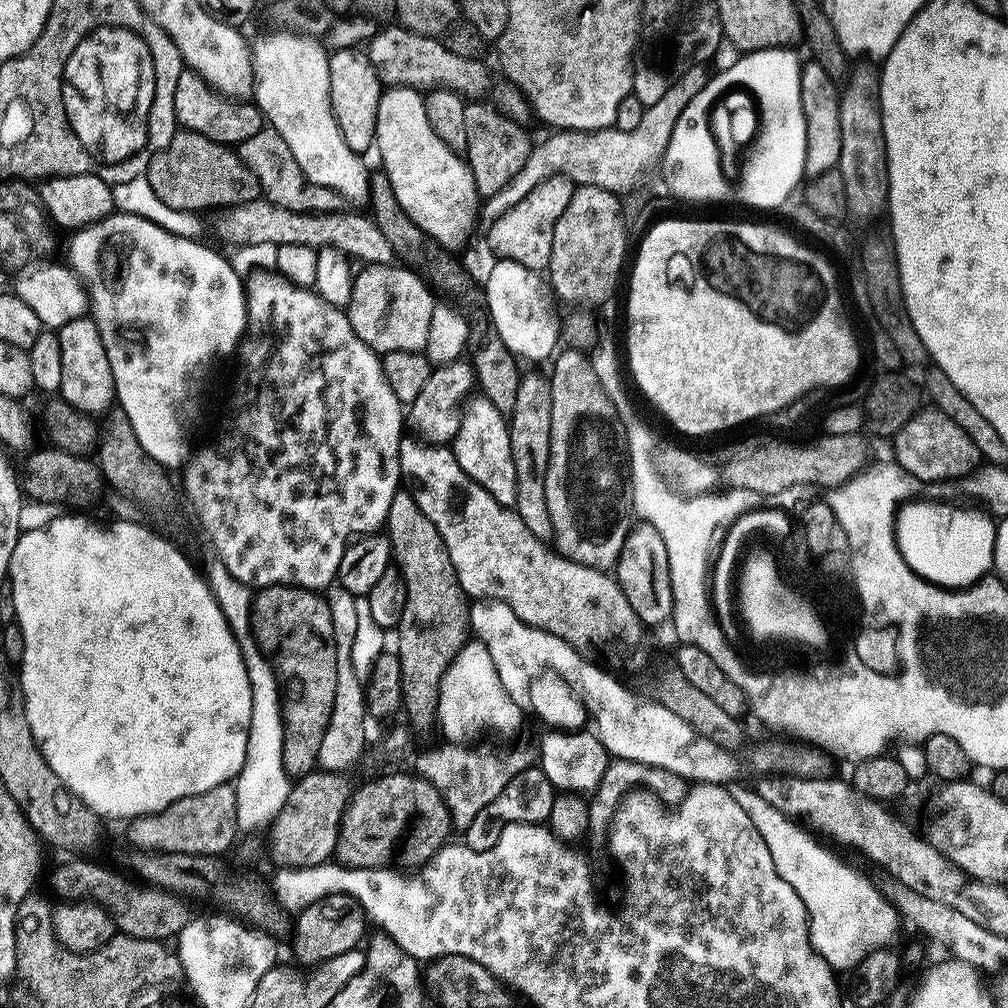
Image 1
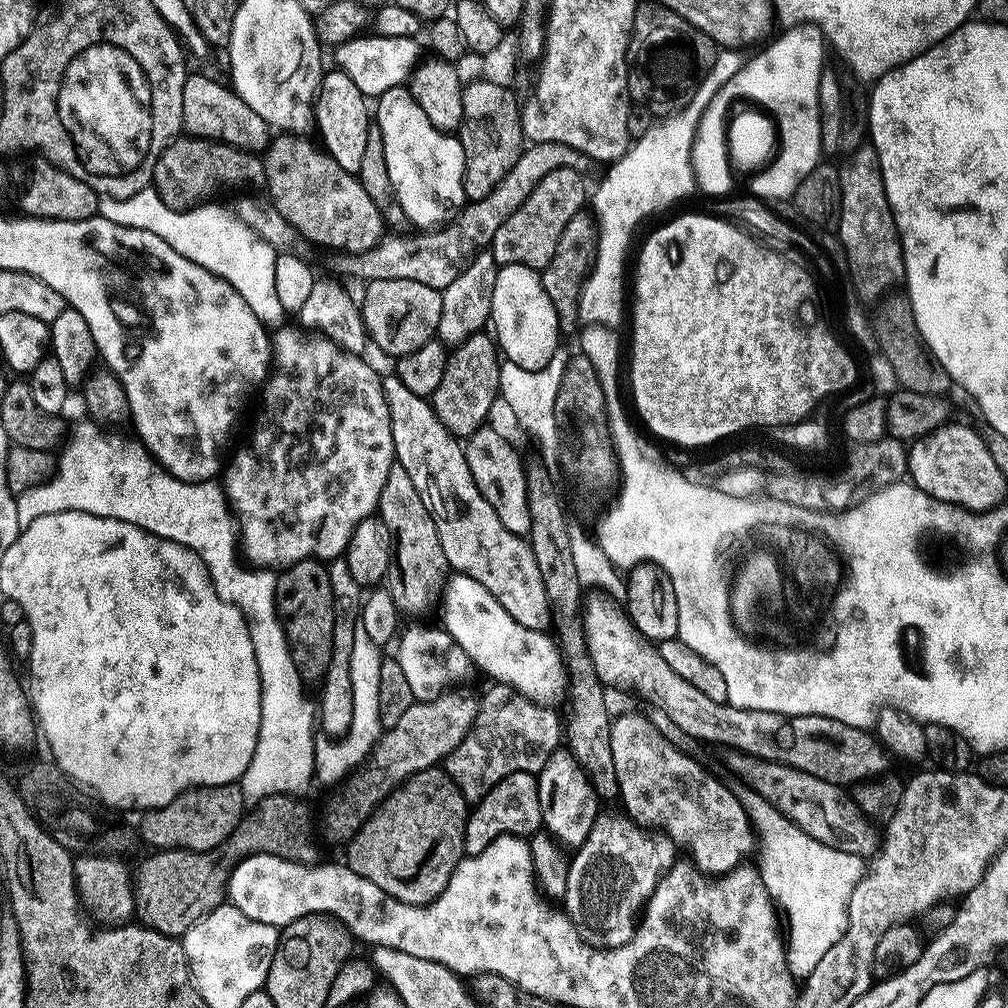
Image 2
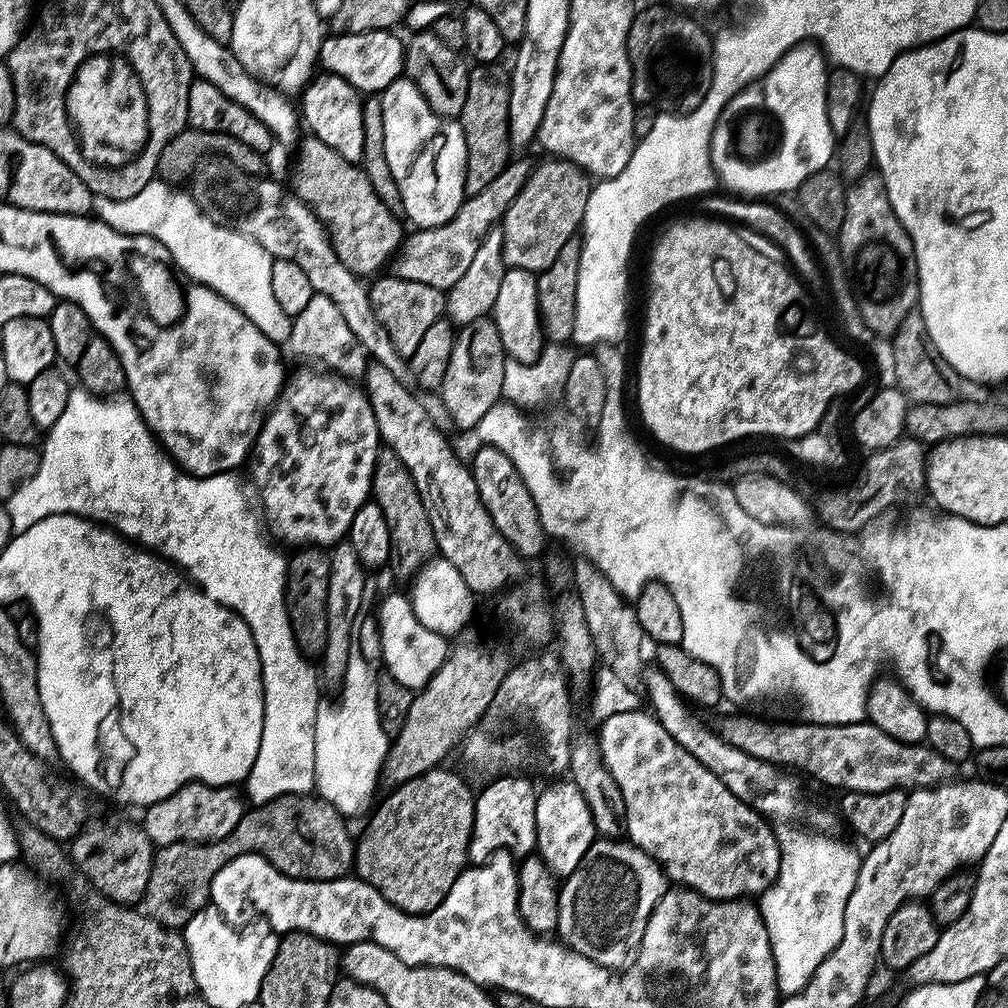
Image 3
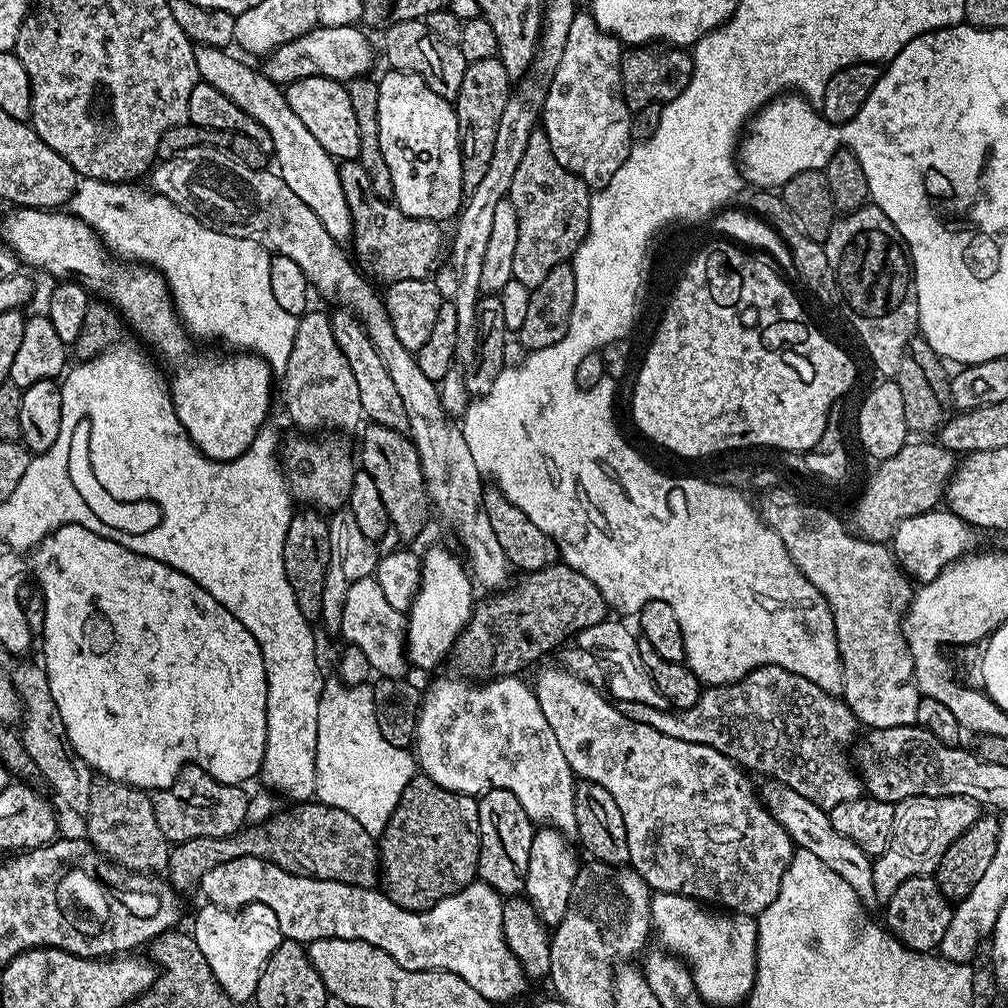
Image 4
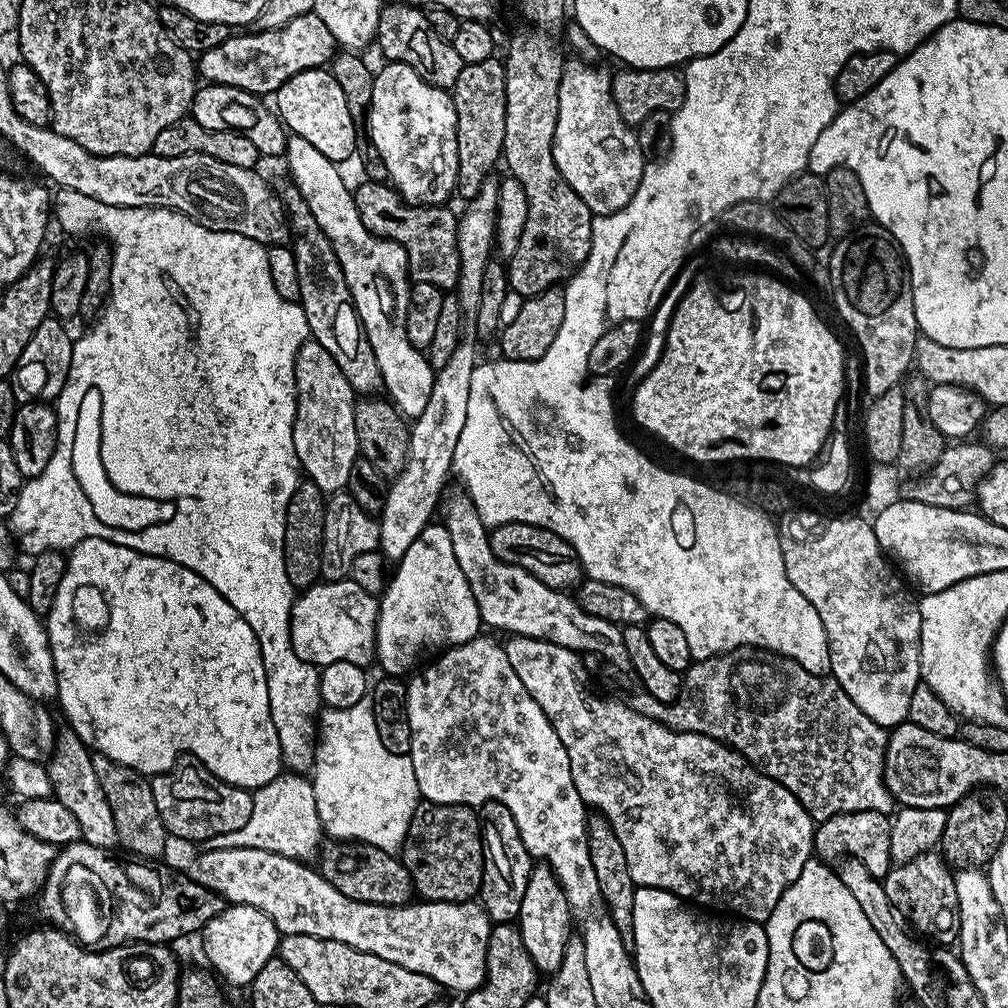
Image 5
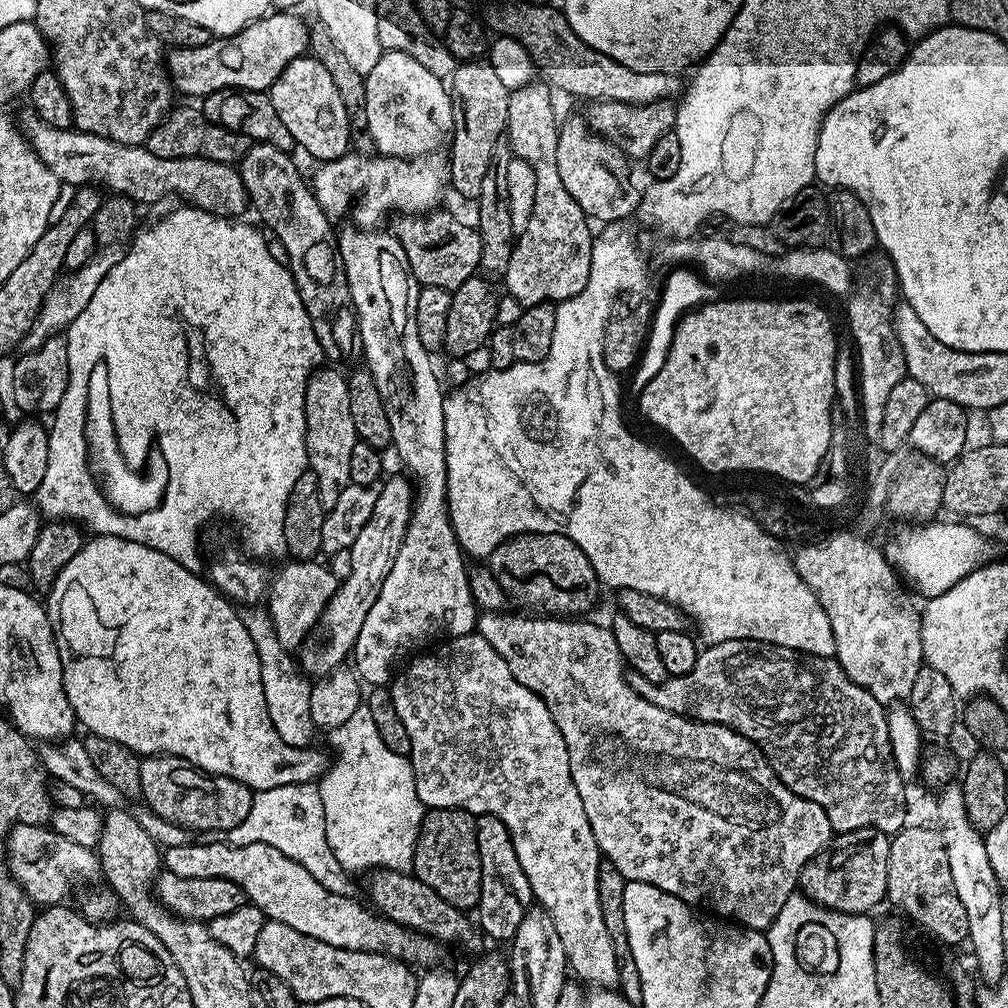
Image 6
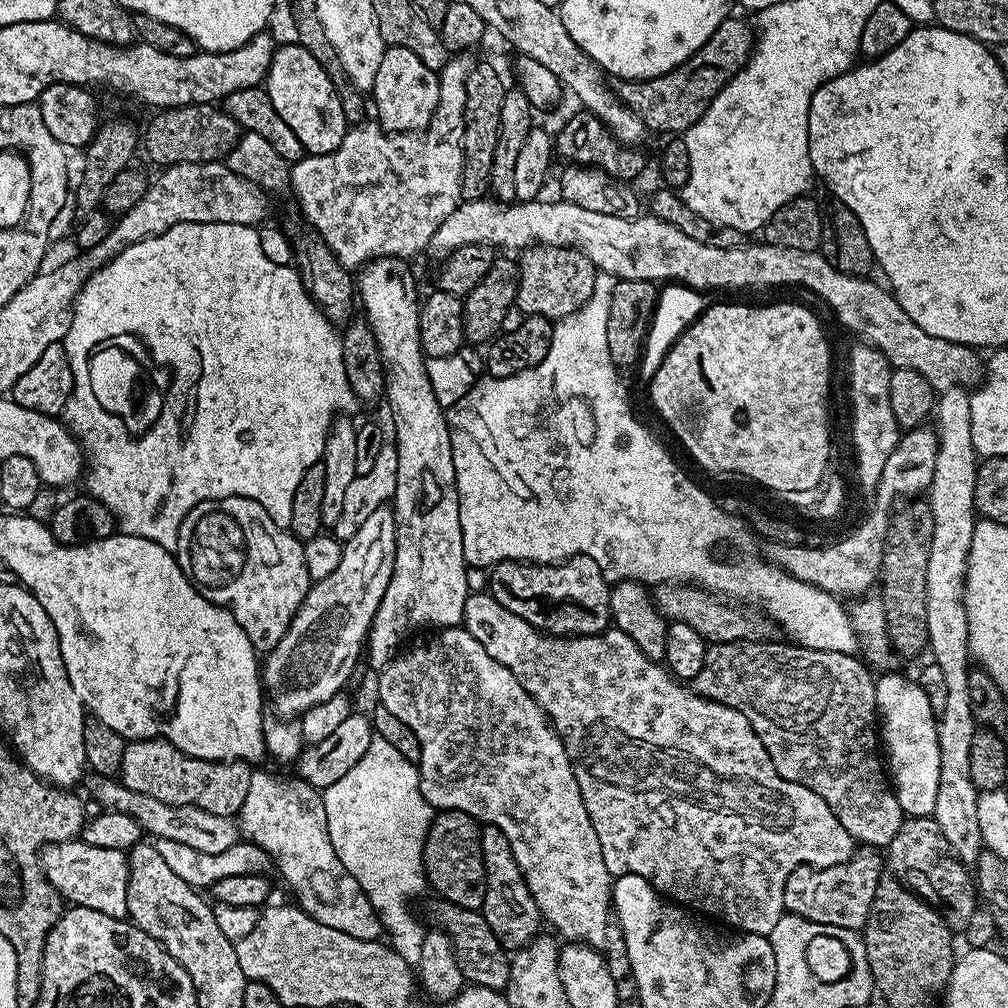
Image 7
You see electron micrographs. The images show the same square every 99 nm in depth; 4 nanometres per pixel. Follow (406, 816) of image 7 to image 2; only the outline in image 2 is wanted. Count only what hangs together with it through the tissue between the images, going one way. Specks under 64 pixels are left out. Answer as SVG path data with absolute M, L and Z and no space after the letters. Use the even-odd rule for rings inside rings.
M358 626L354 630L354 650L350 650L350 682L352 683L352 714L341 744L320 744L314 748L314 776L317 781L332 783L340 776L345 777L375 747L382 733L380 715L378 714L378 670L382 659L381 645L370 640L364 628Z

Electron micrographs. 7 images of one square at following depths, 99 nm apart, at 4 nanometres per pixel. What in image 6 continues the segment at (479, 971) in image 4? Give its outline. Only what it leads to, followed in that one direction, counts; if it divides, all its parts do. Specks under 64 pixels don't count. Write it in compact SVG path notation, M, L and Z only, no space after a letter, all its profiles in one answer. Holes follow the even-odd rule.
M189 842L181 848L170 848L163 853L162 864L167 871L181 875L182 878L226 878L238 886L242 886L245 897L255 908L262 910L268 920L282 922L282 926L290 926L293 930L298 930L298 934L306 934L310 938L318 938L330 946L339 948L349 948L350 950L362 950L363 952L384 952L387 956L392 956L396 960L403 960L409 966L416 964L431 965L432 959L436 956L437 941L431 936L426 936L422 932L413 931L410 928L403 928L401 924L396 924L387 916L380 915L371 907L359 904L352 900L351 895L343 896L334 894L322 886L322 882L317 882L306 866L298 866L294 858L286 858L282 850L274 850L274 846L265 844L195 844Z

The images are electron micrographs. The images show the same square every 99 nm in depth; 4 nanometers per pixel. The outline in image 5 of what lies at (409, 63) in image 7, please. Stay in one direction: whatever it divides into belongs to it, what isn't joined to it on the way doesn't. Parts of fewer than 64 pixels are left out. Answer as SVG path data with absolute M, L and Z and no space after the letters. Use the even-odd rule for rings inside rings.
M391 62L374 75L368 133L388 171L391 187L409 204L443 205L456 192L458 134L451 91L426 82L405 64Z

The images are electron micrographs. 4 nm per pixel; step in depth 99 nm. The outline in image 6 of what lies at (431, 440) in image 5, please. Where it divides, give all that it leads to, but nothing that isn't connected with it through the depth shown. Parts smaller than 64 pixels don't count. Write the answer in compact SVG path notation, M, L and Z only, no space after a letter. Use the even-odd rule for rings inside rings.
M407 475L390 476L383 481L378 502L374 502L374 514L370 514L370 522L362 526L362 534L358 534L352 544L353 566L350 576L337 587L331 604L324 609L319 622L298 649L299 667L303 675L309 678L330 675L345 663L347 656L349 659L353 655L358 630L362 630L362 622L366 622L366 614L370 614L370 606L374 606L382 590L382 582L386 582L386 574L390 574L390 566L394 566L394 558L398 558L398 550L402 550L412 517L414 484Z

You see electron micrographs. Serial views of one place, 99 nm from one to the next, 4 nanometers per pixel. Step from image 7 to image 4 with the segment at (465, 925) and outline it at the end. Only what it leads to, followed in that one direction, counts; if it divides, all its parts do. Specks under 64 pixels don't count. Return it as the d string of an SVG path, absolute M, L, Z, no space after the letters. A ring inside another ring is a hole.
M304 802L293 808L296 808L293 812L281 811L271 817L266 824L268 832L241 830L234 836L179 841L168 853L167 882L177 893L195 893L202 878L210 874L214 866L222 866L222 862L230 862L239 856L259 856L295 876L355 884L358 888L377 887L381 879L377 837L370 835L355 818L350 818L346 810L319 802Z

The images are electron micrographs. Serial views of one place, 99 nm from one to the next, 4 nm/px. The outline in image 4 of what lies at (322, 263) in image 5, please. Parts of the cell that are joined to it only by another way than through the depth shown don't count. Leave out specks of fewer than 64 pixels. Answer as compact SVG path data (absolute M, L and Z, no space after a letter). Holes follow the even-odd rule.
M333 311L330 316L334 338L342 354L346 354L346 362L350 362L350 370L354 370L354 382L358 386L358 398L362 402L364 416L373 424L399 430L407 429L406 406L402 406L402 398L394 387L394 381L390 379L390 373L387 372L386 365L382 363L382 358L378 358L378 350L374 350L374 342L370 342L363 324L351 312L336 311L340 312Z

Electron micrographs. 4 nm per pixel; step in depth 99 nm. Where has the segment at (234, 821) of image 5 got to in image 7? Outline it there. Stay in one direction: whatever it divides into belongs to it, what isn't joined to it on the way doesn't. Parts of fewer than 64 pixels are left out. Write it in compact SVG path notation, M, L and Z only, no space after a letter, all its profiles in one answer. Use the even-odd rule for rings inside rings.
M133 740L125 743L118 779L130 790L138 790L138 794L150 794L150 798L159 798L170 806L198 806L202 810L210 810L210 814L235 817L246 802L253 771L253 765L243 760L225 762L194 758L178 750L178 746L174 746L169 740Z

